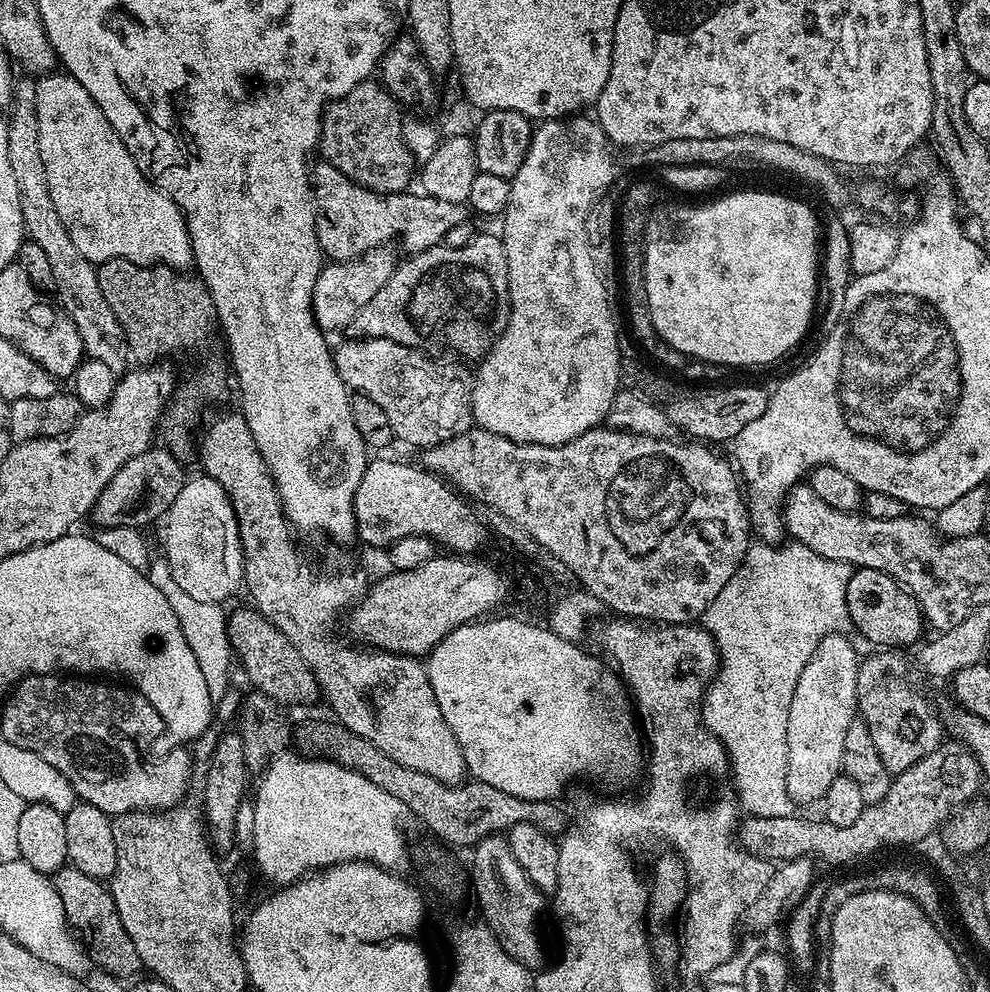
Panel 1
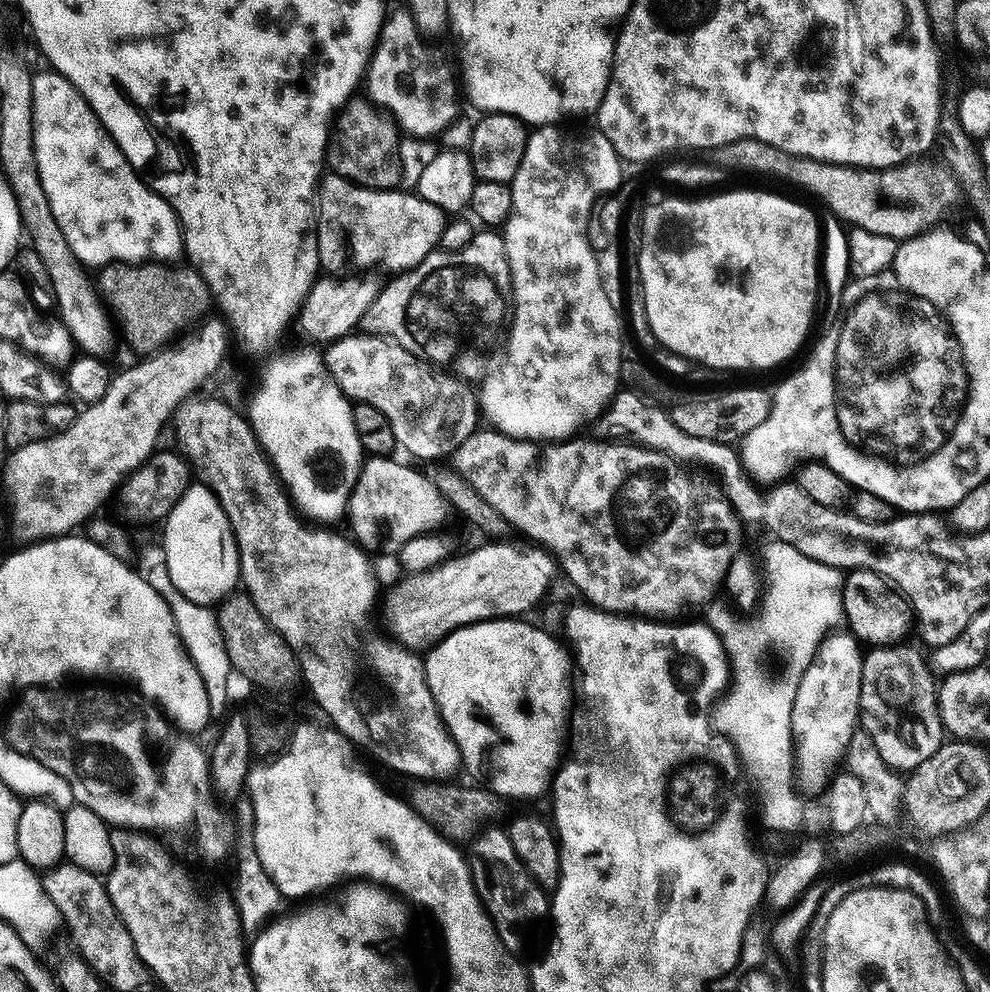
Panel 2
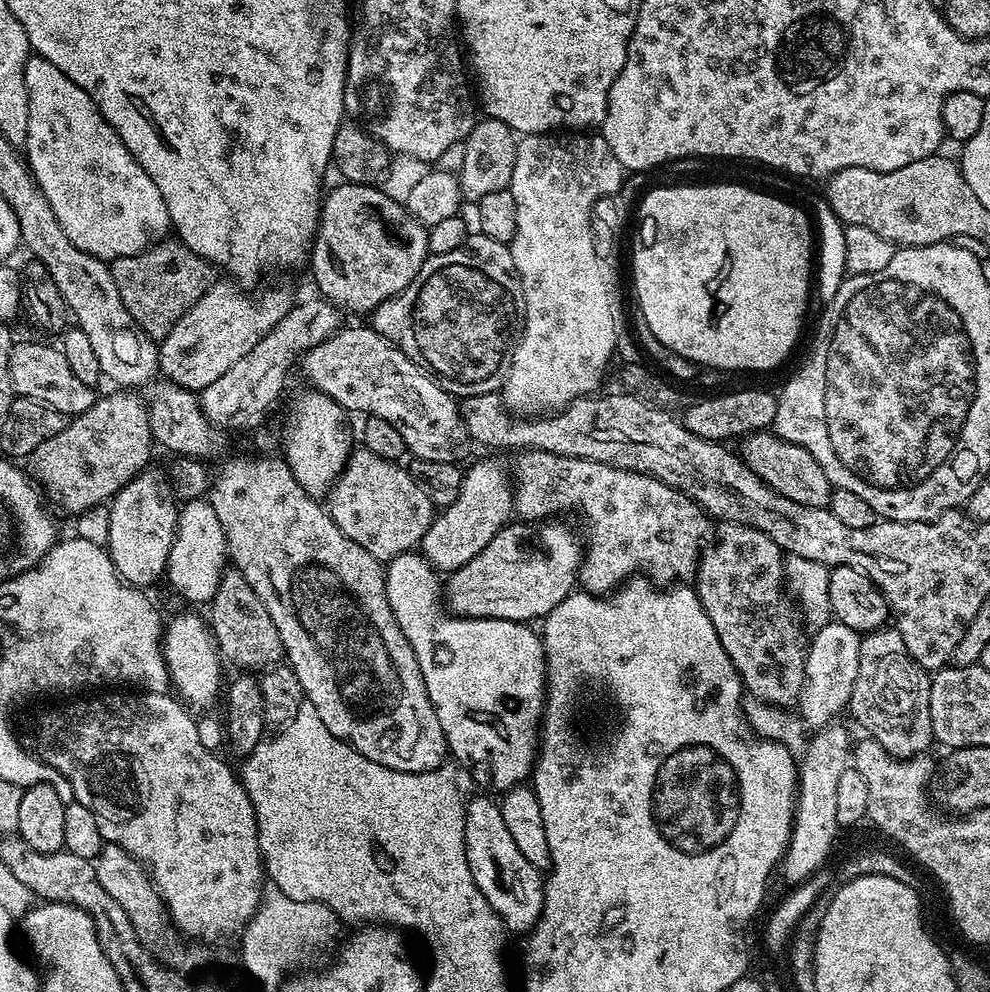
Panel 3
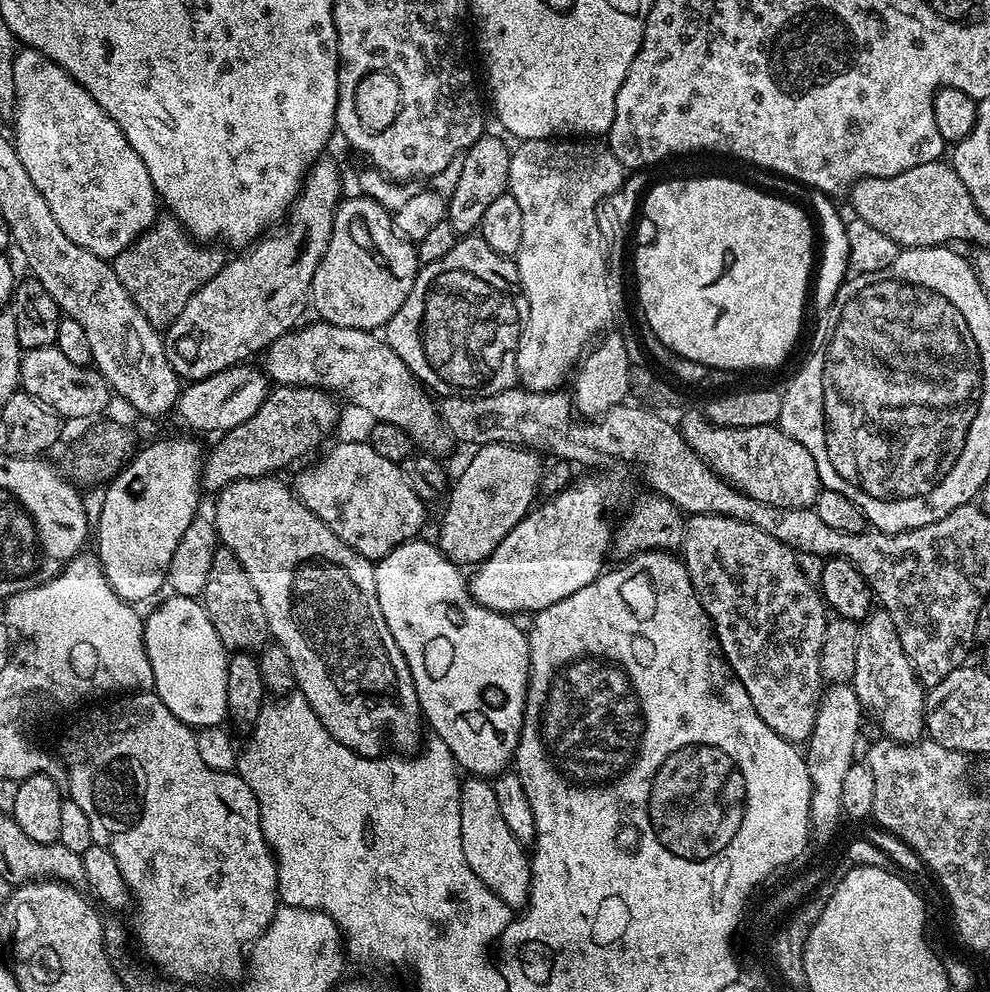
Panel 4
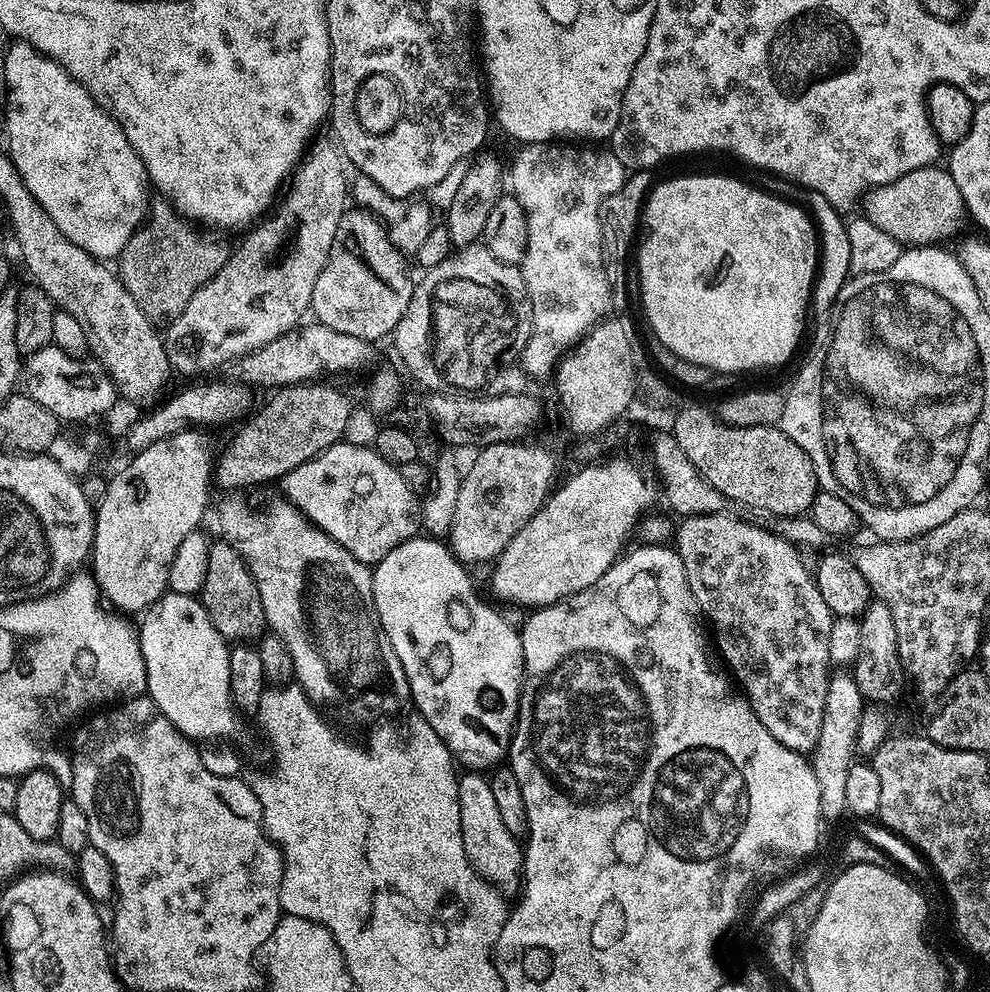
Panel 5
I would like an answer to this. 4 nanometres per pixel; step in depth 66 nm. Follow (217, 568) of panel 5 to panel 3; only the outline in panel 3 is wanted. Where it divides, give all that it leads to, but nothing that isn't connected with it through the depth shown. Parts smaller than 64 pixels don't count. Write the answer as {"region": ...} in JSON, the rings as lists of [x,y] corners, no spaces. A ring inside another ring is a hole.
{"region":[[[227,569],[220,577],[208,610],[209,629],[216,642],[217,651],[227,663],[229,661],[242,667],[239,669],[256,672],[277,665],[283,659],[284,647],[278,637],[277,627],[271,621],[262,600],[246,582],[245,576],[236,569]]]}

